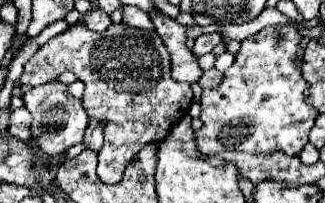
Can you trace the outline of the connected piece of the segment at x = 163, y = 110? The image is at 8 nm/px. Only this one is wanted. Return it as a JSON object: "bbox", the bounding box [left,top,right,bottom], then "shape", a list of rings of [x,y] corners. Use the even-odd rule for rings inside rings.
{"bbox":[20,23,192,183],"shape":[[[82,23],[72,25],[34,53],[24,65],[20,85],[44,85],[66,71],[76,73],[86,85],[82,103],[88,115],[106,117],[104,143],[98,157],[98,177],[104,183],[118,183],[132,157],[142,147],[164,141],[192,105],[190,85],[170,77],[170,55],[158,33],[134,29],[126,23],[112,23],[104,33],[90,31]]]}

